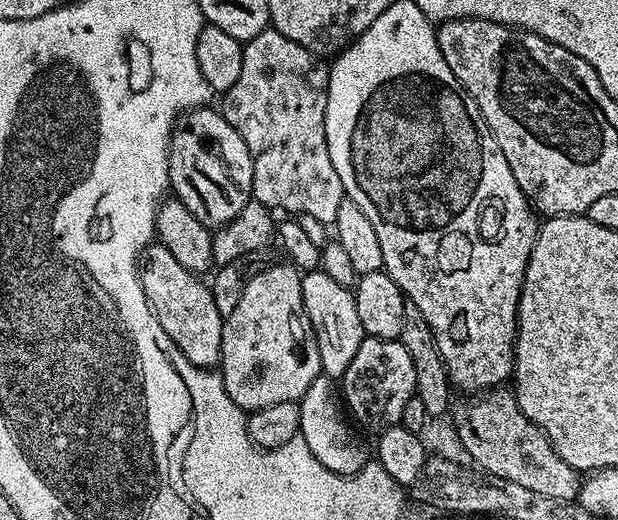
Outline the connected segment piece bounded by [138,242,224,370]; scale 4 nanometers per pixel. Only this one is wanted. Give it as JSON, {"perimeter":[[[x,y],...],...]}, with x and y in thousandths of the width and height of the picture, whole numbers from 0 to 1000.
{"perimeter":[[[257,465],[233,479],[223,502],[223,529],[233,583],[246,590],[246,602],[282,665],[288,665],[314,704],[348,710],[356,698],[362,610],[353,604],[353,588],[346,588],[341,552],[332,540],[328,546],[319,525],[301,519]]]}

